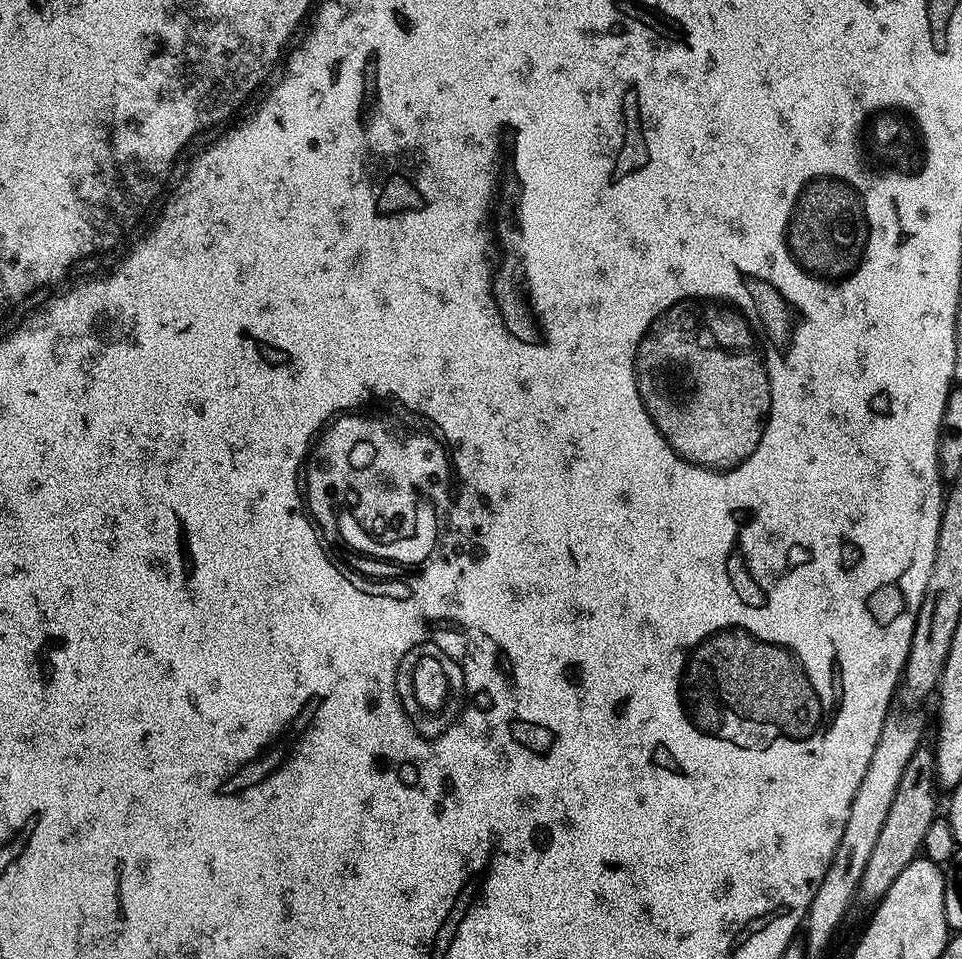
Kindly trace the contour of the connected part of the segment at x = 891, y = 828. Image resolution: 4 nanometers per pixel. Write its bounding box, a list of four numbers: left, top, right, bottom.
[856,746,938,906]

